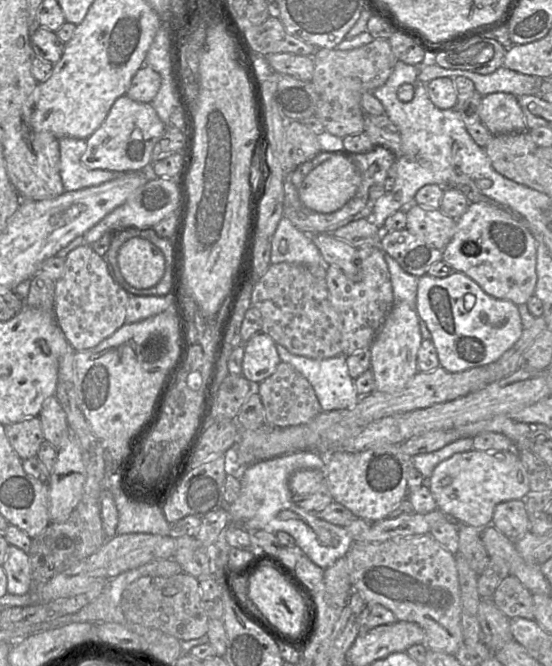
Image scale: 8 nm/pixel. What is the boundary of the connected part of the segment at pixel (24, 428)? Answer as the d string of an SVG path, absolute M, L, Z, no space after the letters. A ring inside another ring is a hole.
M38 417L4 426L5 434L12 448L21 459L37 456L41 444L45 441Z

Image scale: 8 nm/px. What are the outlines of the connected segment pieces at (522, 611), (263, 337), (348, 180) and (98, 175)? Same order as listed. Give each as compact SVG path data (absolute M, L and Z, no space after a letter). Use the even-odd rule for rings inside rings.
M511 574L503 577L491 600L510 619L534 620L533 593Z
M264 333L253 335L243 348L241 375L250 382L258 384L264 381L281 362L275 341Z
M333 156L315 167L298 187L306 207L332 213L351 200L361 183L361 174L352 159Z
M59 139L60 174L66 191L80 190L120 178L127 172L87 168L81 158L87 149L85 139Z

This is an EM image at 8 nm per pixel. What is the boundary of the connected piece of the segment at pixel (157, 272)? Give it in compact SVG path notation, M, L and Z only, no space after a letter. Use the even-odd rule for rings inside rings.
M132 237L120 246L117 263L124 280L139 289L154 287L167 271L161 249L140 237Z

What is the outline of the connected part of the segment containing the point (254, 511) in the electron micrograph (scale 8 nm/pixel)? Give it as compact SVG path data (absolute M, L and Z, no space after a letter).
M299 451L263 460L241 469L238 473L240 495L235 502L226 505L231 524L241 524L246 531L255 529L269 533L284 531L294 538L296 546L312 562L323 569L330 567L336 560L347 555L354 543L353 539L344 527L320 519L314 512L295 505L292 501L294 494L288 486L289 477L297 470L319 470L325 476L326 462L325 455L314 451Z

